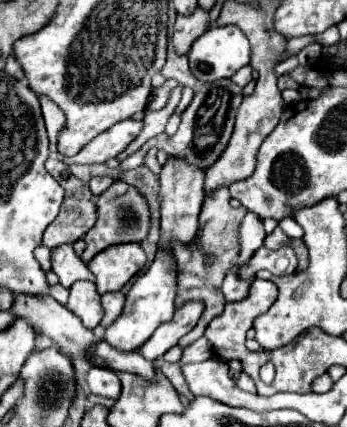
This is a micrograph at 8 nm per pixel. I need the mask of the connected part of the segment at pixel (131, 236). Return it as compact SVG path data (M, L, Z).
M115 180L111 184L109 190L105 190L99 198L97 198L97 222L95 226L85 234L85 252L81 254L81 260L87 264L97 252L105 250L107 246L113 244L125 244L125 242L141 242L145 240L149 230L149 208L143 200L143 196L137 192L137 188Z

